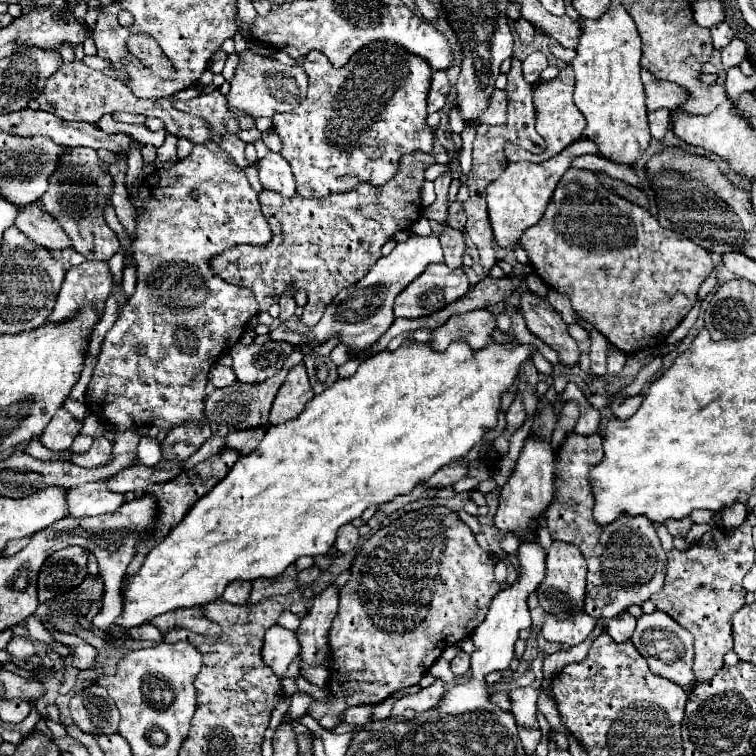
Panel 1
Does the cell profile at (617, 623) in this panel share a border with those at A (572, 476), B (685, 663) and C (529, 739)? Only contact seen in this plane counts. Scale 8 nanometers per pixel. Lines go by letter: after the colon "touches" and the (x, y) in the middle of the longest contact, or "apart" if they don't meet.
A: touches (612, 617)
B: touches (634, 630)
C: apart

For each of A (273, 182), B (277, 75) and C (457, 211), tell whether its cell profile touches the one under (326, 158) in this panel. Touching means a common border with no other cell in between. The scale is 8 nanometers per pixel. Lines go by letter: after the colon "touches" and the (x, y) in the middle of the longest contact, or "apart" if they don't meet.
A: touches (291, 170)
B: touches (302, 99)
C: apart

